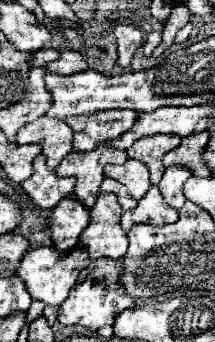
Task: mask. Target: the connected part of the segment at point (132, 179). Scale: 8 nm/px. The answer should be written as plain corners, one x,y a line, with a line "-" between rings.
128,160
120,166
108,164
104,168
104,176
122,182
134,200
140,200
150,188
150,172
146,172
146,166
138,160

